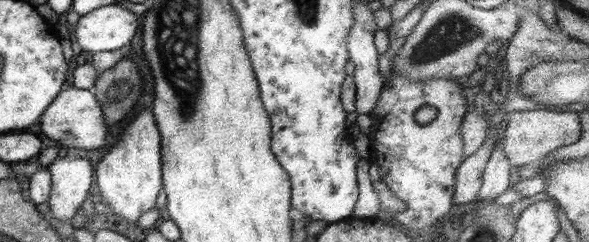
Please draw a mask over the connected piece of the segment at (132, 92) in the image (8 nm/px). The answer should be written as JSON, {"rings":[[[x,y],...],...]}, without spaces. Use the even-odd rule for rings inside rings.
{"rings":[[[128,56],[123,57],[95,81],[93,92],[102,108],[106,125],[113,126],[116,121],[120,121],[140,97],[142,77],[130,59]]]}

